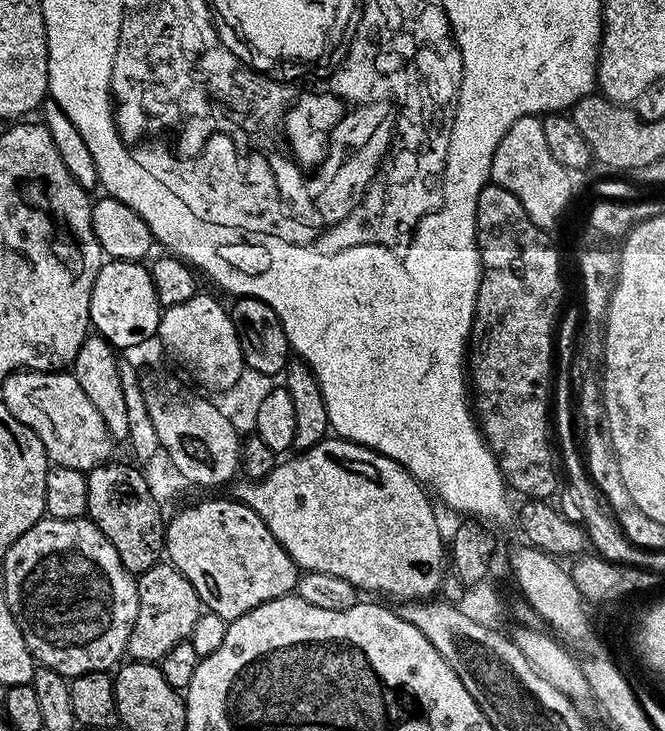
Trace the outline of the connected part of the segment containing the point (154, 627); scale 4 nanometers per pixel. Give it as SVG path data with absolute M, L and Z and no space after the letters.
M161 562L146 570L136 581L138 590L138 618L134 622L134 630L128 639L127 655L136 662L158 662L178 642L189 639L194 630L194 622L198 622L202 611L202 605L194 586L175 568L171 562Z

